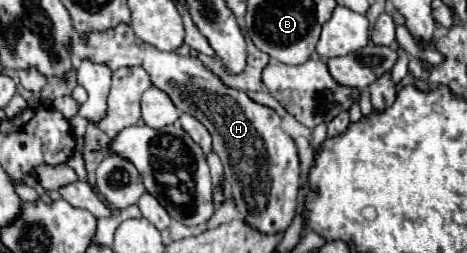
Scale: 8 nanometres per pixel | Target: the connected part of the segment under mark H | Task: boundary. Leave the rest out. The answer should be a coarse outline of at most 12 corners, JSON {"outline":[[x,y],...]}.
{"outline":[[129,24],[75,36],[77,58],[143,66],[213,136],[245,224],[283,234],[299,156],[273,108]]}

